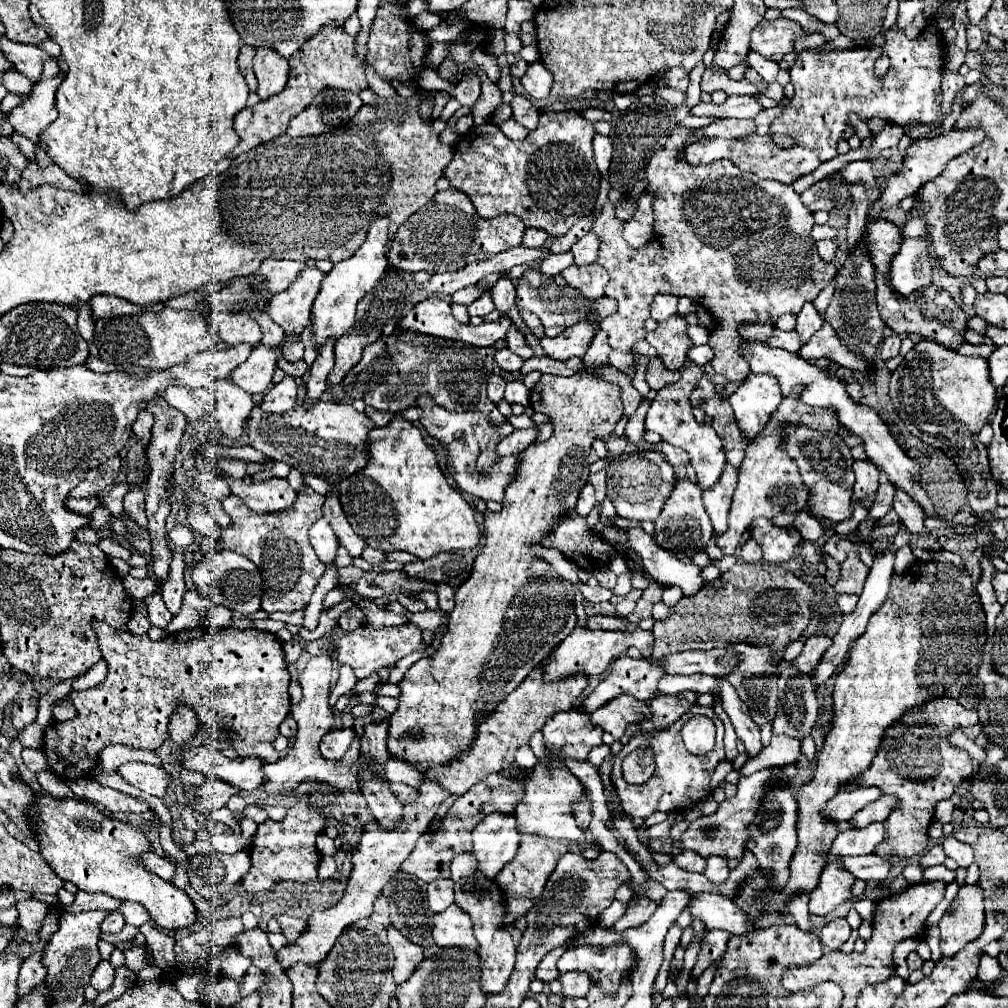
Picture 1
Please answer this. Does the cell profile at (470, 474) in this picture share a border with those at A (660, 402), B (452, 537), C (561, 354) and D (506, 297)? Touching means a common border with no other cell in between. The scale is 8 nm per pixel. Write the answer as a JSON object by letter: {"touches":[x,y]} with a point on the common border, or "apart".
{"A":"apart","B":{"touches":[455,486]},"C":"apart","D":"apart"}

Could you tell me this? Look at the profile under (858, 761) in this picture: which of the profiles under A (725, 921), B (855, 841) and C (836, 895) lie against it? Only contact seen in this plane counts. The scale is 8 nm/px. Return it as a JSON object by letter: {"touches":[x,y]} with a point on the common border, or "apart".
{"A":{"touches":[742,909]},"B":{"touches":[830,846]},"C":{"touches":[818,880]}}

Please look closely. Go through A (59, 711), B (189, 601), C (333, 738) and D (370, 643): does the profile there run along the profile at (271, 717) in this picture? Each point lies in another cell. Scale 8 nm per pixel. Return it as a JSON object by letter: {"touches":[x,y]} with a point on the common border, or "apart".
{"A":{"touches":[70,718]},"B":{"touches":[185,629]},"C":"apart","D":"apart"}

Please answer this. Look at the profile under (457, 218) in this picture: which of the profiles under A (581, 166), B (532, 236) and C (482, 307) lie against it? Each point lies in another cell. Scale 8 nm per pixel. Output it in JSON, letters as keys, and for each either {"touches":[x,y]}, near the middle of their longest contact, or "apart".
{"A":{"touches":[482,216]},"B":{"touches":[523,235]},"C":"apart"}

